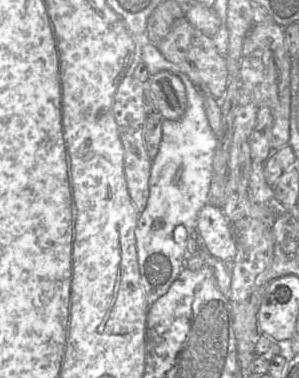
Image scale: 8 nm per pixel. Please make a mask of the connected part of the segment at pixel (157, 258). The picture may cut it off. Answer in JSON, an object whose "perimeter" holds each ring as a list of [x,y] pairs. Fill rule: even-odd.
{"perimeter":[[[176,70],[176,75],[185,86],[186,111],[178,120],[163,120],[159,151],[152,161],[149,197],[146,208],[139,214],[135,232],[138,265],[148,305],[166,294],[185,267],[191,228],[197,231],[198,213],[209,202],[213,156],[217,147],[201,93],[181,70]]]}

